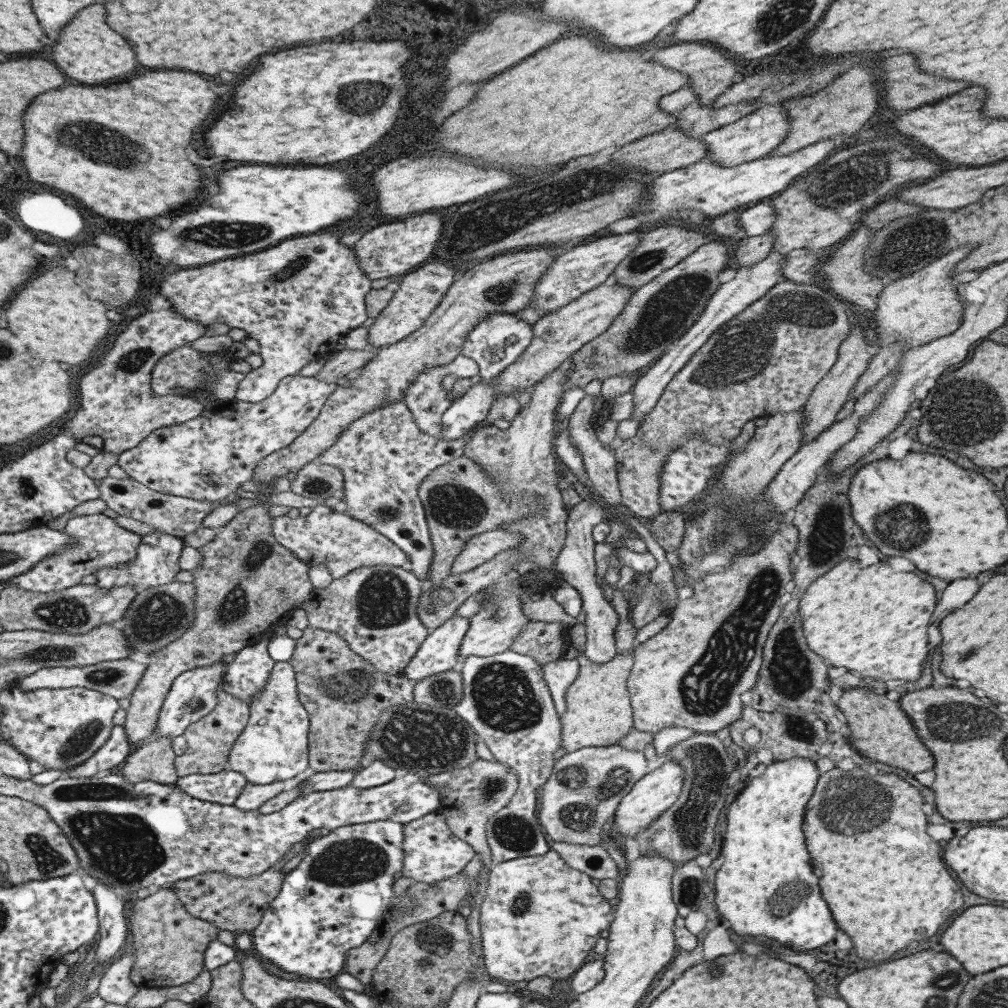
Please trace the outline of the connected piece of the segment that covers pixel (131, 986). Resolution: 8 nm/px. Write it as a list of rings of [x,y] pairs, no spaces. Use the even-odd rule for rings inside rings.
[[[131,950],[129,954],[112,961],[104,970],[97,990],[104,1002],[124,1006],[138,992],[139,987],[130,978],[133,964],[134,955]]]

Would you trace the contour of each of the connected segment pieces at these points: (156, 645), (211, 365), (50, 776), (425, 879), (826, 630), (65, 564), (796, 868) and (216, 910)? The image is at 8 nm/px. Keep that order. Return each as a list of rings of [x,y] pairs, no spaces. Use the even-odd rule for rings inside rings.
[[[176,580],[137,593],[125,612],[126,625],[121,630],[133,651],[149,655],[182,636],[194,620],[194,595],[195,588],[192,583]]]
[[[191,344],[178,347],[165,354],[156,363],[151,372],[151,390],[154,395],[166,396],[166,394],[176,394],[176,396],[186,396],[194,398],[195,390],[200,387],[210,386],[215,392],[215,400],[235,399],[239,382],[244,378],[244,373],[236,374],[230,369],[229,364],[232,357],[228,353],[220,355],[214,352],[196,351],[191,348]]]
[[[114,725],[107,742],[96,753],[92,754],[88,761],[72,767],[68,771],[46,770],[32,776],[30,780],[36,785],[46,786],[56,780],[74,778],[78,775],[85,778],[103,775],[110,772],[112,768],[115,769],[120,763],[123,764],[132,753],[133,748],[128,740],[126,729],[123,726]]]
[[[443,812],[426,814],[418,821],[405,825],[403,840],[402,877],[410,878],[418,885],[436,885],[440,881],[456,876],[474,858],[474,849],[468,842],[450,832]]]
[[[844,560],[832,570],[814,580],[800,598],[800,618],[810,650],[828,660],[830,666],[842,666],[860,672],[862,678],[876,680],[905,680],[909,688],[912,680],[922,674],[922,664],[928,656],[928,626],[938,598],[932,584],[924,582],[912,572],[894,572],[886,562],[860,568],[854,560]]]
[[[102,513],[72,517],[63,530],[77,540],[76,546],[62,550],[56,556],[43,558],[26,573],[11,578],[5,585],[40,593],[76,586],[84,576],[90,576],[99,568],[127,568],[128,562],[136,558],[142,539],[139,534],[120,527],[114,519]]]
[[[809,758],[774,761],[762,775],[746,779],[750,784],[732,802],[724,832],[726,860],[715,877],[714,904],[736,934],[764,936],[794,950],[812,950],[834,940],[838,928],[820,896],[802,832],[804,808],[820,775]]]
[[[302,842],[295,844],[282,860],[254,877],[242,879],[230,877],[230,874],[225,872],[205,872],[186,880],[180,880],[171,888],[191,915],[238,936],[242,932],[253,931],[259,925],[264,911],[273,900],[279,898],[281,886],[287,876],[287,874],[280,873],[281,868],[284,868],[288,860],[302,851]]]

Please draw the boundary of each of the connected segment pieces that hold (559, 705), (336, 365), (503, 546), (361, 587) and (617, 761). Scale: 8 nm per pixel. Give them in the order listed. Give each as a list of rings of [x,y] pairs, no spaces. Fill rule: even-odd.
[[[559,658],[543,665],[543,673],[547,682],[555,709],[561,718],[566,710],[565,694],[569,684],[575,681],[579,673],[577,659],[564,660]]]
[[[367,346],[362,350],[342,349],[334,357],[328,359],[315,378],[330,384],[337,383],[339,378],[348,374],[357,373],[366,363],[370,362],[380,349]]]
[[[499,528],[477,534],[471,539],[466,542],[464,550],[454,559],[449,575],[457,575],[472,570],[494,558],[498,553],[515,548],[520,542],[524,542],[521,534]]]
[[[383,564],[363,566],[351,570],[342,578],[333,579],[326,588],[314,587],[306,602],[301,602],[300,608],[304,609],[308,615],[310,627],[339,634],[340,637],[346,639],[352,651],[371,662],[378,672],[403,677],[408,663],[414,658],[431,631],[417,617],[419,598],[424,588],[424,582],[416,574],[402,567]]]
[[[614,746],[584,747],[566,753],[556,761],[543,793],[538,795],[537,818],[548,840],[566,842],[566,828],[580,832],[584,840],[600,840],[600,831],[616,814],[618,804],[634,784],[648,775],[648,760],[643,752]]]

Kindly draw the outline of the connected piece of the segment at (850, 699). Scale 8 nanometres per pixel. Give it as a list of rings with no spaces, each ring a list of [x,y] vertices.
[[[871,689],[866,692],[848,690],[838,700],[838,708],[846,716],[850,738],[854,738],[854,740],[849,740],[849,743],[871,760],[885,762],[890,766],[908,770],[912,774],[930,770],[934,766],[934,758],[932,758],[930,750],[920,742],[918,734],[914,732],[912,722],[900,710],[899,703],[890,701],[885,692],[874,692]]]

